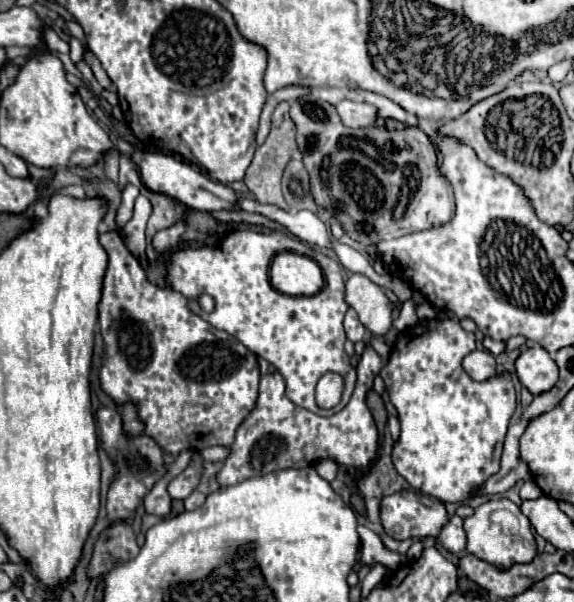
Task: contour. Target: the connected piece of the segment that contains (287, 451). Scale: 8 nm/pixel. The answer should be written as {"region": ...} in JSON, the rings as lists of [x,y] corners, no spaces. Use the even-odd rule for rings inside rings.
{"region":[[[371,343],[365,345],[365,353],[357,365],[357,387],[345,409],[331,417],[315,415],[285,397],[285,381],[279,371],[267,373],[259,383],[259,399],[251,417],[239,427],[237,439],[231,445],[231,453],[219,473],[221,485],[237,485],[251,477],[261,477],[271,471],[287,467],[311,467],[319,459],[333,459],[341,465],[367,469],[377,455],[379,433],[373,415],[367,407],[367,393],[373,389],[373,379],[383,367],[383,359],[375,353]]]}

